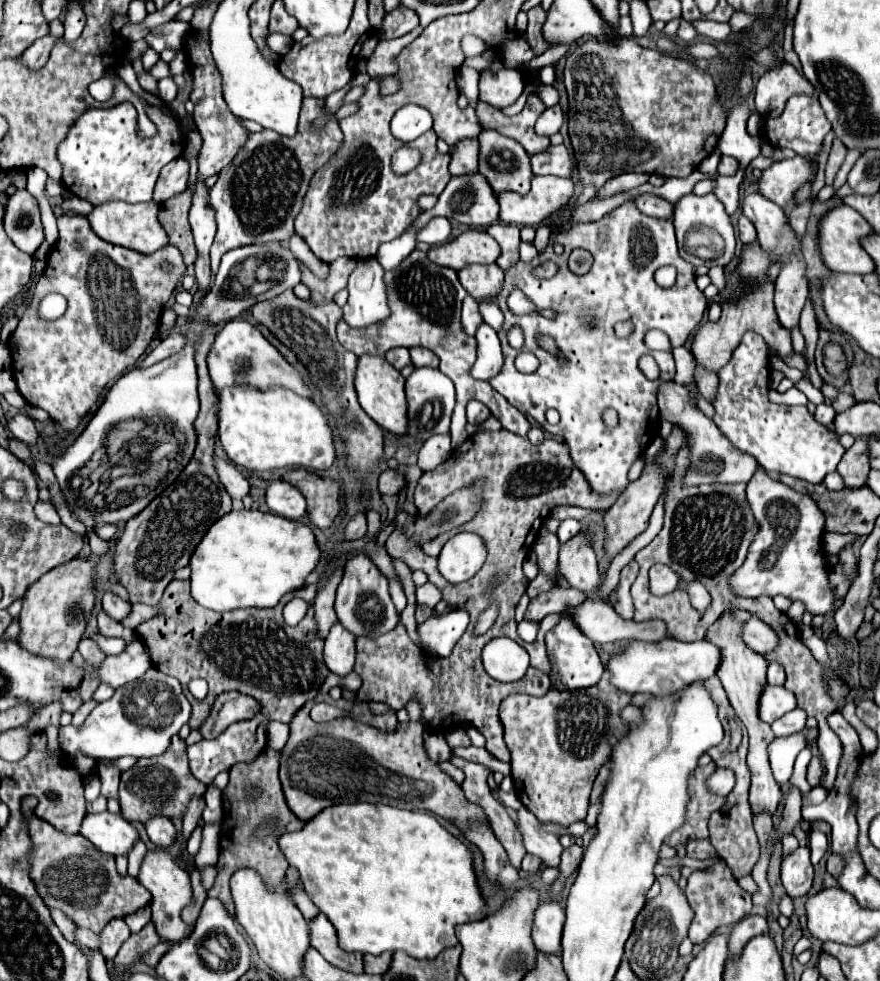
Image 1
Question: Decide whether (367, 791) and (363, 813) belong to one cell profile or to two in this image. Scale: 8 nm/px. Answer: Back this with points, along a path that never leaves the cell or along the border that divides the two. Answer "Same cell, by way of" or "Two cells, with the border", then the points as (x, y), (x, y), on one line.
Two cells, with the border (309, 820), (329, 806), (344, 803), (368, 802), (374, 804), (381, 802), (381, 804), (395, 808), (419, 811)

